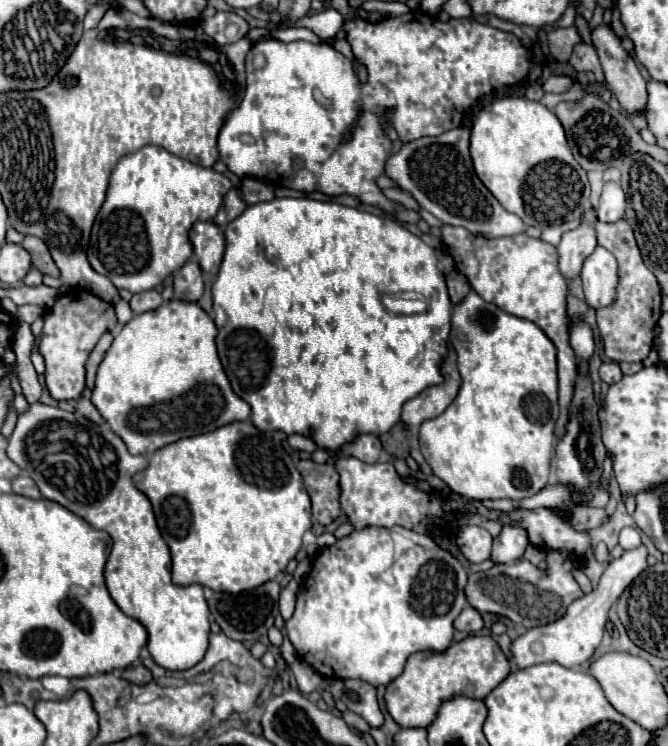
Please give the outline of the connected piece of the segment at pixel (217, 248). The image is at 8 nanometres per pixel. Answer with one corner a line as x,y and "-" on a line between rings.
197,221
191,227
191,243
201,269
209,275
217,275
225,253
225,233
213,221

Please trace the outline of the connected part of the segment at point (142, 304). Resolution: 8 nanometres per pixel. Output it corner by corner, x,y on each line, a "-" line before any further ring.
151,289
151,291
143,291
143,293
137,293
137,295
133,295
133,299
129,301
133,313
153,311
153,309
157,309
161,303
163,303
163,297
161,297
155,289

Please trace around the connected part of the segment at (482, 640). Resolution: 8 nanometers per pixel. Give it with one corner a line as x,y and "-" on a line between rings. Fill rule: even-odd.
465,637
443,653
413,653
405,663
403,673
387,685
385,707
395,723
403,729
427,727
435,719
443,701
471,693
473,699
485,699
509,675
509,671
509,659
491,637

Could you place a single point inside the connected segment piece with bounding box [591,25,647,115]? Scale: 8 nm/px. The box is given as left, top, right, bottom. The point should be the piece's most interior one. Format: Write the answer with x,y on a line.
621,74

